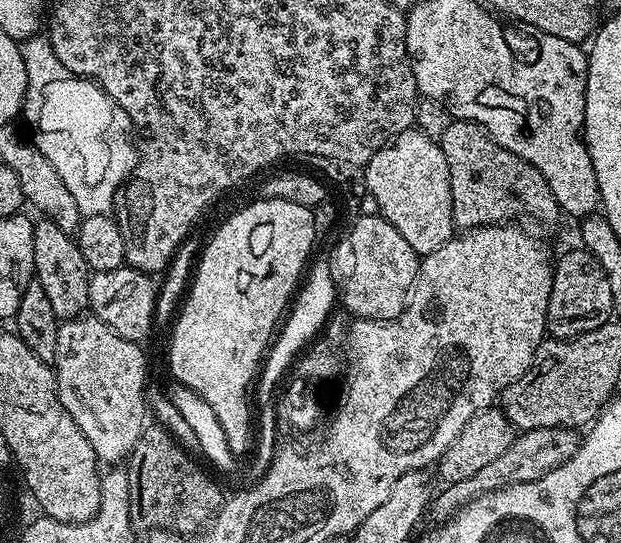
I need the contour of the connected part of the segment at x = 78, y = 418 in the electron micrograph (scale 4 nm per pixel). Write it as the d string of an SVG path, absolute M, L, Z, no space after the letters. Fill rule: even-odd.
M95 317L68 319L58 325L52 364L58 396L72 421L88 437L99 460L106 465L121 464L148 423L148 364L142 348L141 342L118 336L108 324Z

